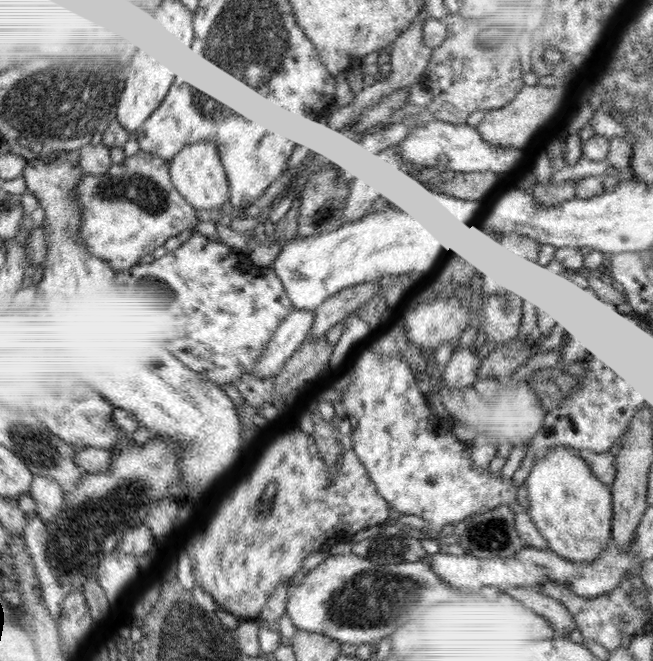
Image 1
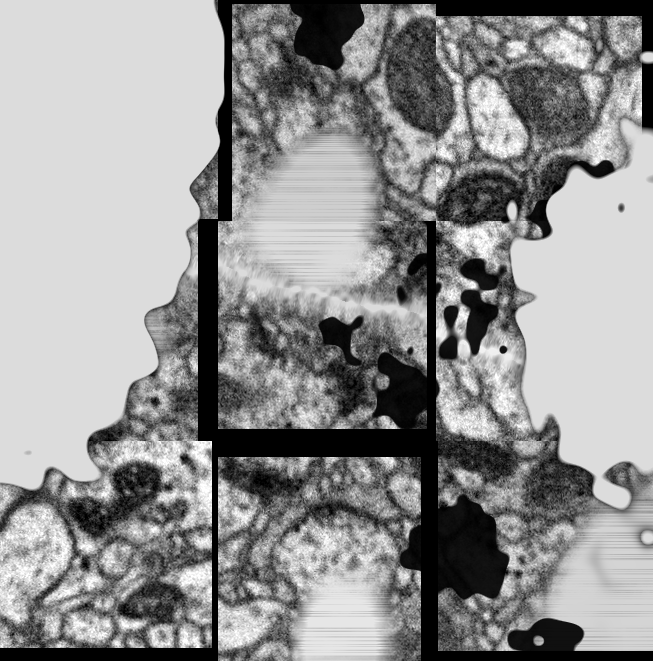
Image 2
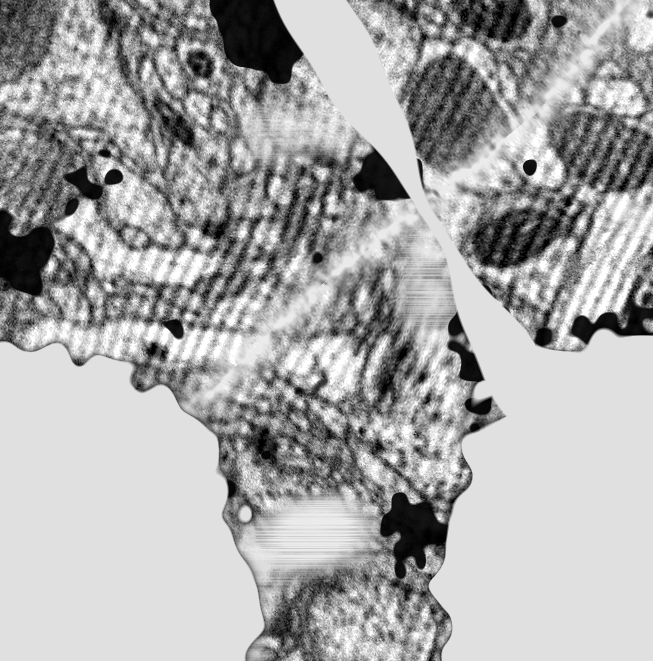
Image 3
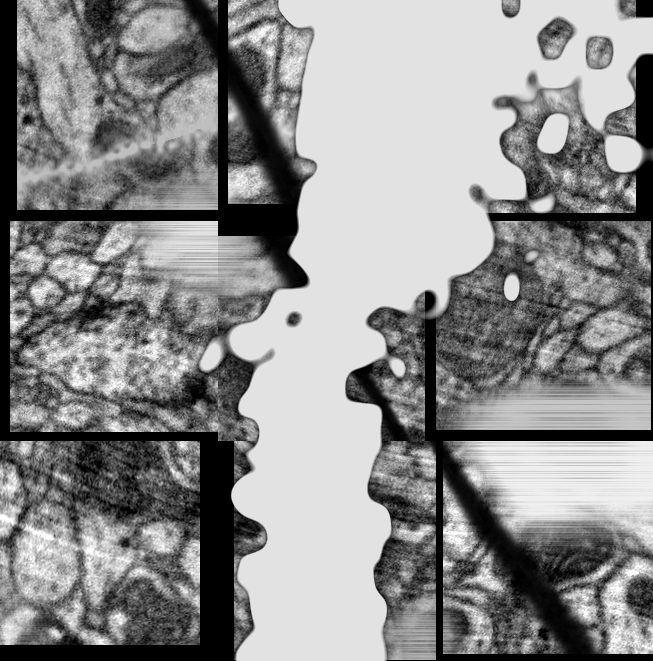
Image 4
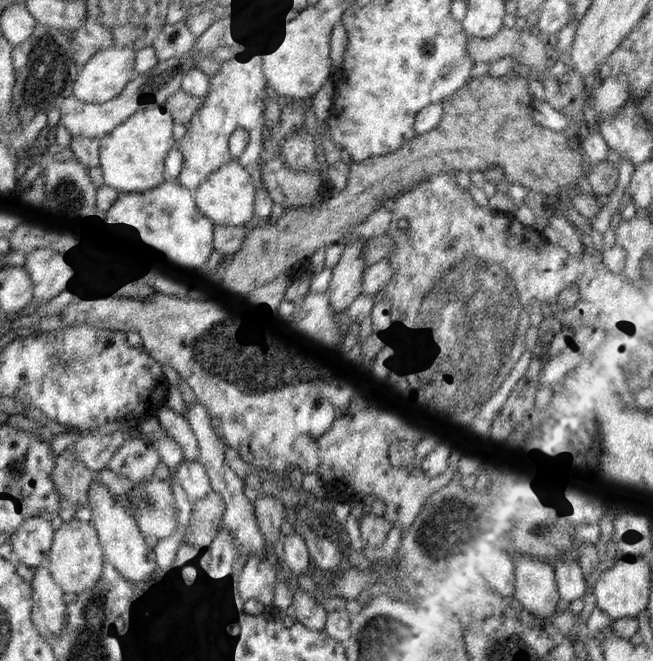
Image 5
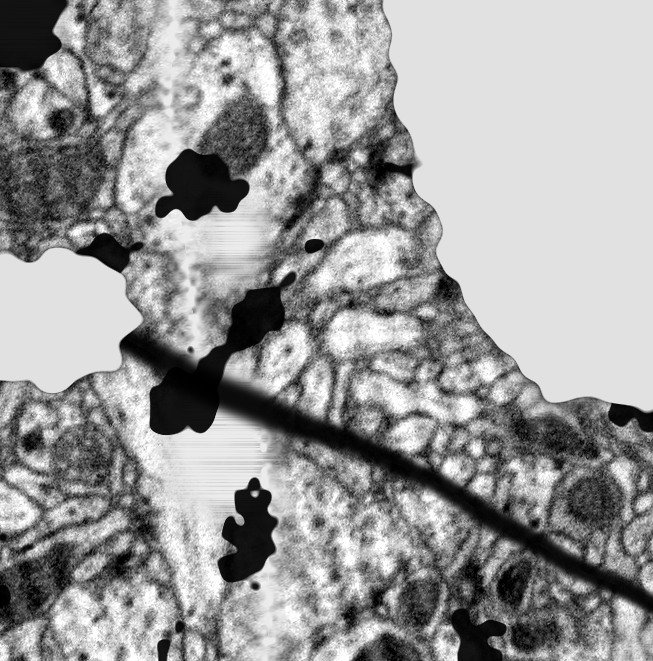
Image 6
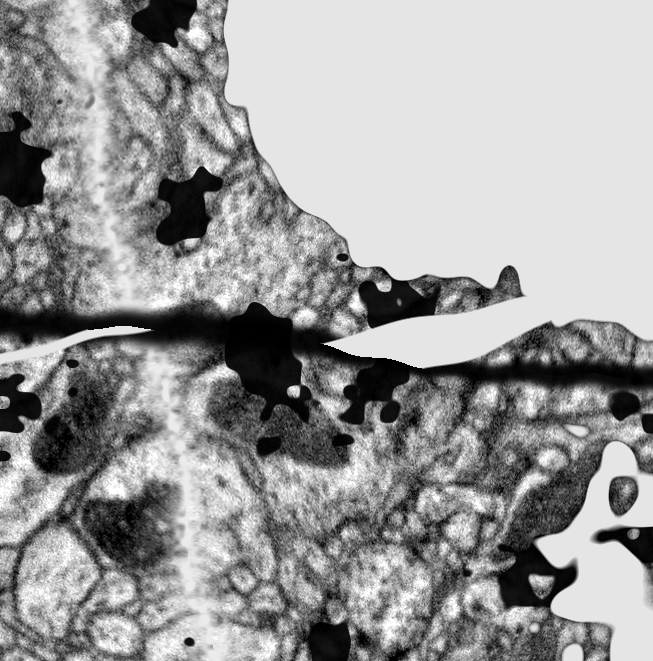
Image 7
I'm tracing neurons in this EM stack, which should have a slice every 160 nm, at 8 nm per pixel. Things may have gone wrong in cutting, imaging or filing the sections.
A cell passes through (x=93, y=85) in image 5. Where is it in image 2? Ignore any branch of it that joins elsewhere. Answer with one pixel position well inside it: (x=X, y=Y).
(x=561, y=46)

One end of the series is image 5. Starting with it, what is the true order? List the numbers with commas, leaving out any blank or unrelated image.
5, 4, 7, 2, 3, 1, 6

